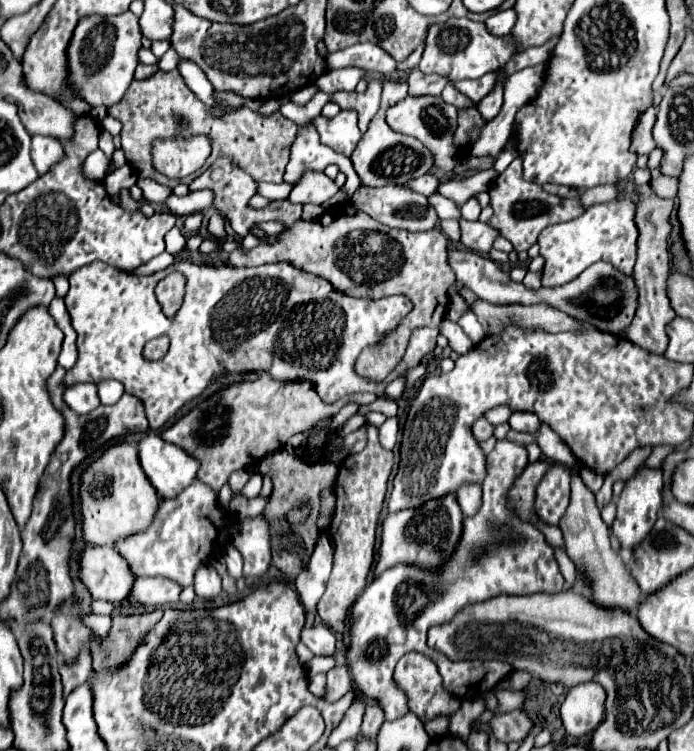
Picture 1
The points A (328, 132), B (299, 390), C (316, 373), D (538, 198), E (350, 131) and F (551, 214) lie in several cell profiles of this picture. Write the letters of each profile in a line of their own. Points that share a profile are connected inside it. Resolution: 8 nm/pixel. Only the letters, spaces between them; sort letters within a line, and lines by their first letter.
A E
B
C
D F

